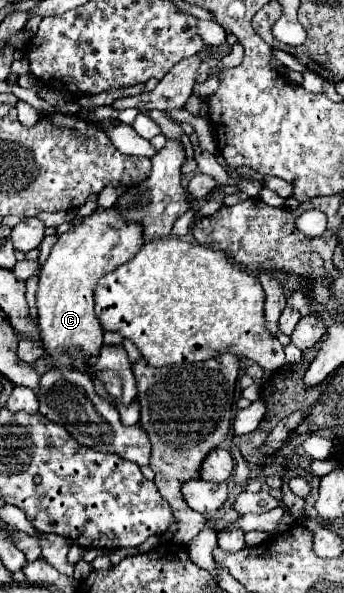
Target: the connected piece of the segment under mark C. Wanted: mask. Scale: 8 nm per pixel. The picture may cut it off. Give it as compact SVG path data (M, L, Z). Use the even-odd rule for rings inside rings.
M98 208L86 216L78 226L60 234L54 244L46 264L40 272L40 288L36 294L40 338L46 356L56 368L72 368L70 352L80 346L84 356L90 358L102 348L102 326L94 312L94 288L98 280L116 270L116 266L126 264L142 248L142 230L134 222L122 222L112 208Z

